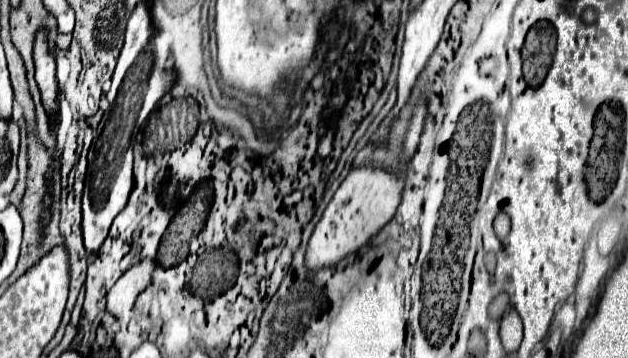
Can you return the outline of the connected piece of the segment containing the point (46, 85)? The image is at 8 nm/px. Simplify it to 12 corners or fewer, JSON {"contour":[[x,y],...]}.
{"contour":[[46,34],[34,44],[36,82],[50,116],[56,112],[56,60]]}

